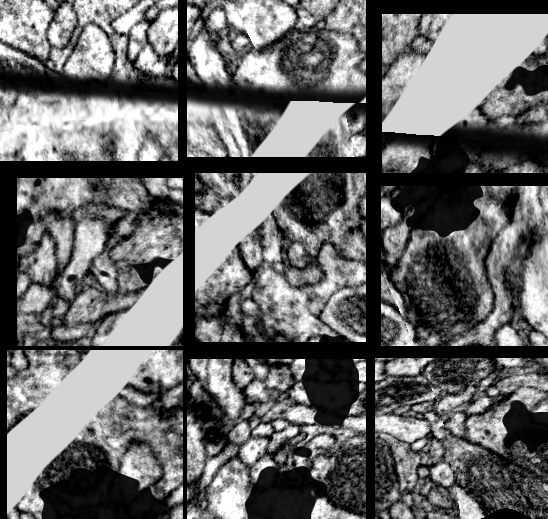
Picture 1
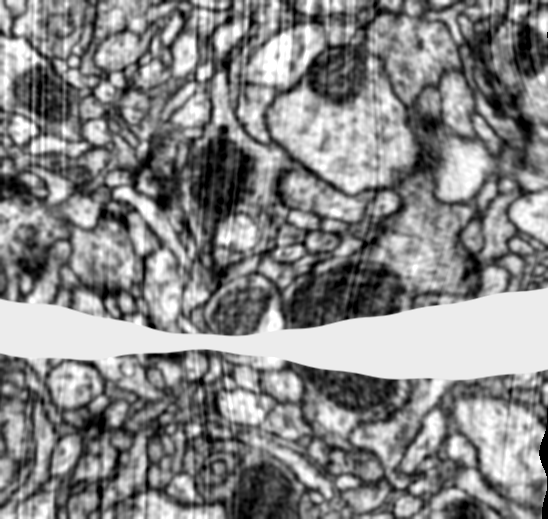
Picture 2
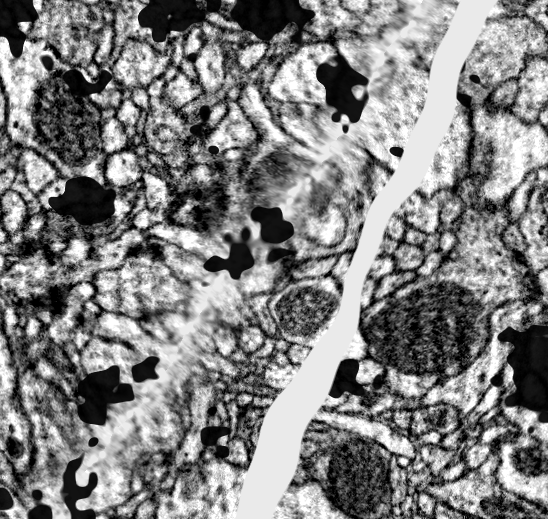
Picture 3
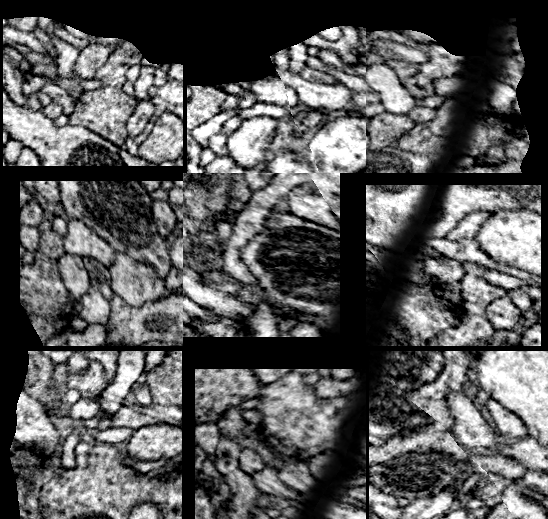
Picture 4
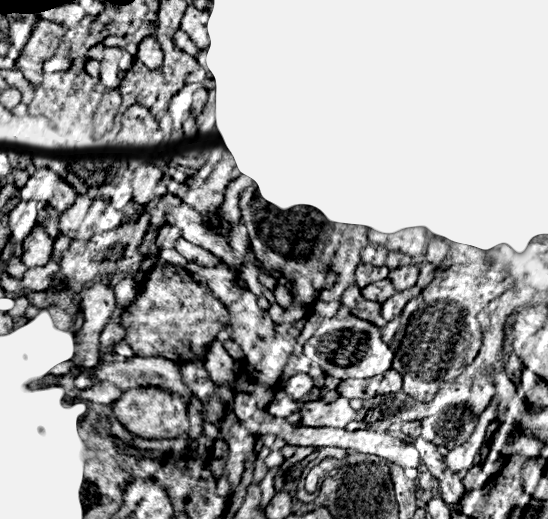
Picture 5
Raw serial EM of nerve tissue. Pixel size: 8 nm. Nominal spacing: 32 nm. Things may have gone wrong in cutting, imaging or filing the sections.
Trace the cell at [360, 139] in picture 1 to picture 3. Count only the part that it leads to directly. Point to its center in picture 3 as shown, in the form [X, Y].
[396, 228]

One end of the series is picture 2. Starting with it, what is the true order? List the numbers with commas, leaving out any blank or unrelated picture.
2, 3, 5, 4, 1

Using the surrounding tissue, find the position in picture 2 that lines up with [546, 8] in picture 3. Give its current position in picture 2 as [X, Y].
[456, 15]

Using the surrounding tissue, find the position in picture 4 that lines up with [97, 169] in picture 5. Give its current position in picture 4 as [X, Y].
[129, 230]

